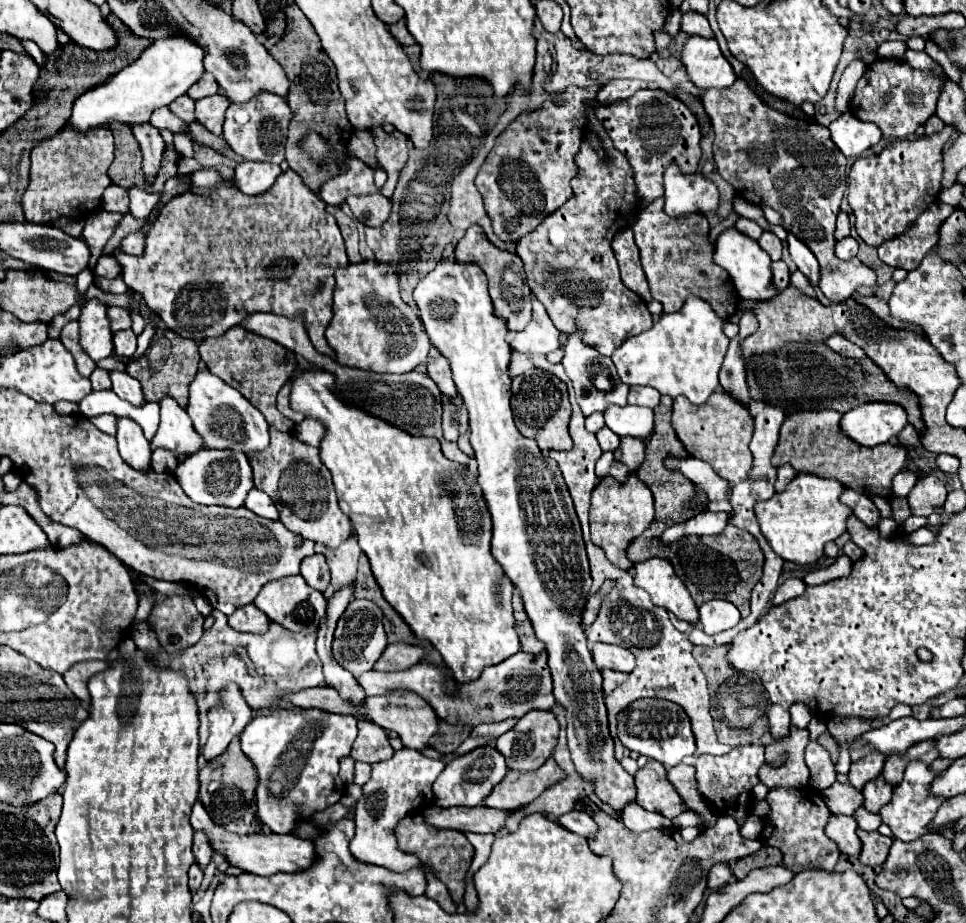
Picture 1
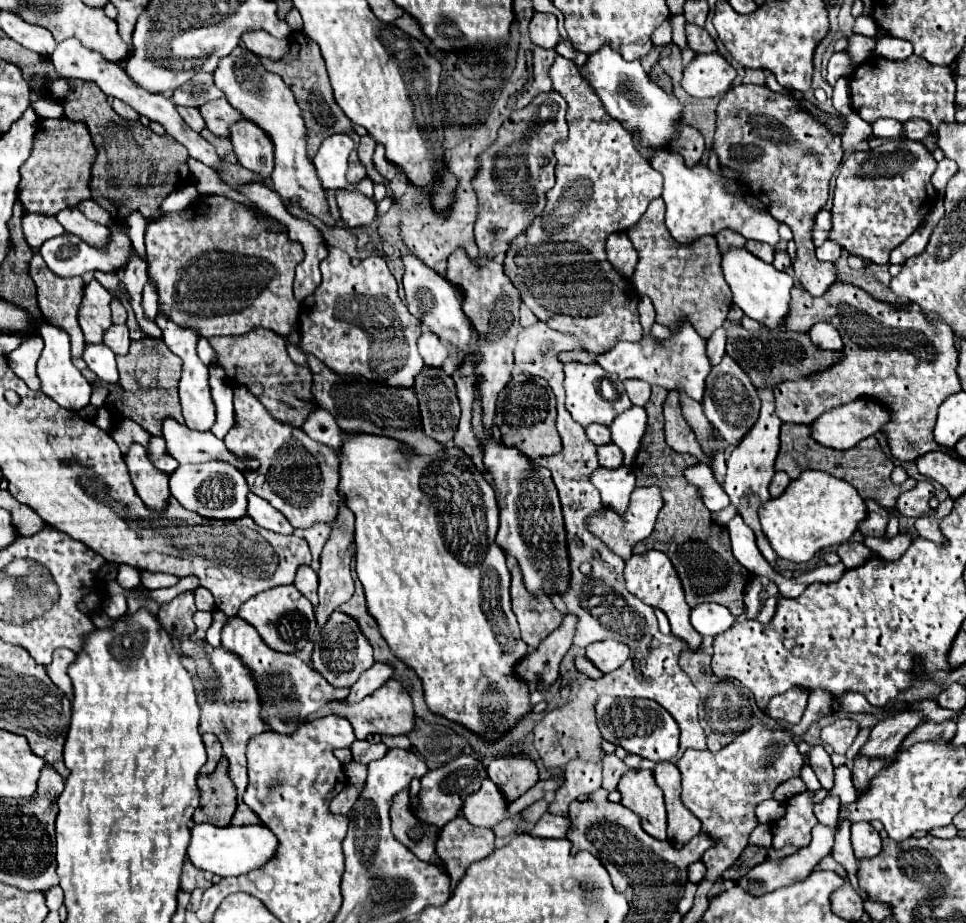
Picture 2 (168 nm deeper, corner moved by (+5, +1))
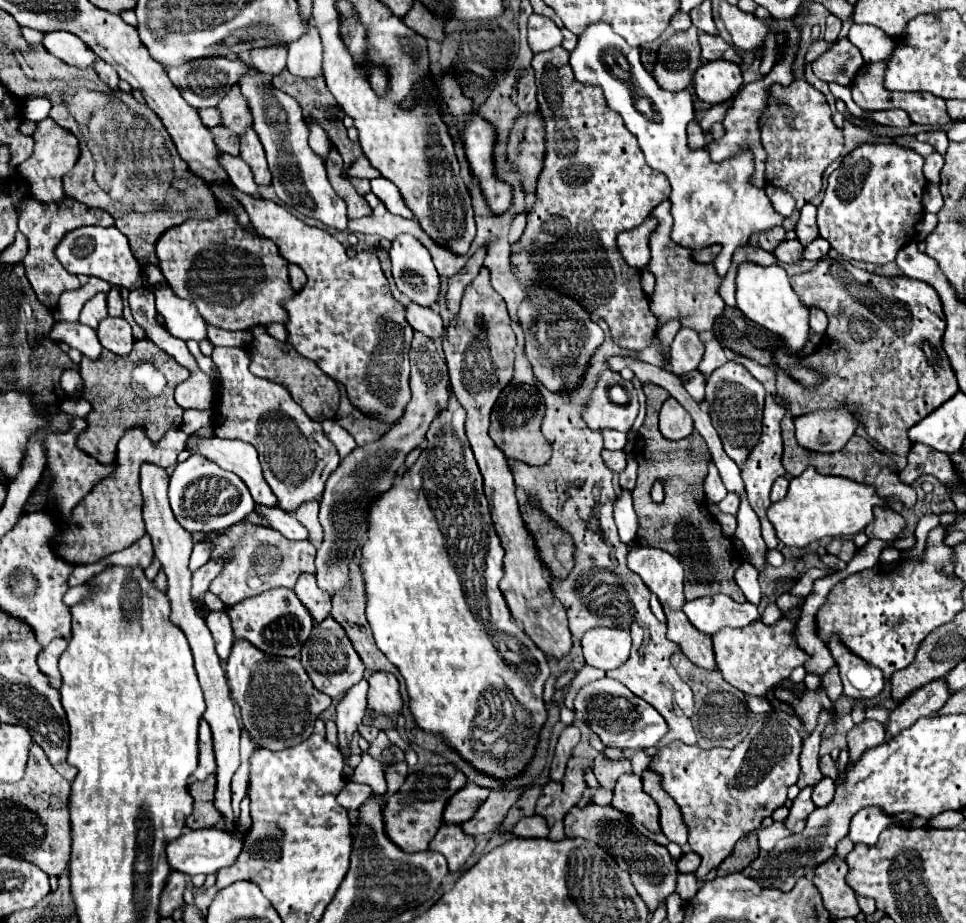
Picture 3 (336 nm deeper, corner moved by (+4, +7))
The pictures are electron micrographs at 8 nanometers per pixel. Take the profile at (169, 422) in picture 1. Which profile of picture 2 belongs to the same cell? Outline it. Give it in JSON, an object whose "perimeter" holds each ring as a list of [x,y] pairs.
{"perimeter":[[[175,419],[163,421],[163,437],[169,453],[179,463],[207,463],[211,459],[223,459],[231,463],[235,469],[239,469],[241,473],[247,473],[259,467],[255,459],[249,459],[249,457],[239,459],[237,455],[231,455],[231,451],[225,449],[225,443],[217,439],[211,431],[207,433],[191,431],[189,427],[179,425]]]}

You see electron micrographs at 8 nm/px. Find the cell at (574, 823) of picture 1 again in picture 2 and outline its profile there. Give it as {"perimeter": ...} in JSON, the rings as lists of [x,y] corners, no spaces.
{"perimeter":[[[545,813],[545,815],[535,823],[535,827],[529,831],[529,835],[533,835],[533,837],[543,837],[543,839],[559,839],[559,837],[565,837],[567,827],[569,827],[567,821],[569,821],[567,817],[559,817],[559,815]]]}

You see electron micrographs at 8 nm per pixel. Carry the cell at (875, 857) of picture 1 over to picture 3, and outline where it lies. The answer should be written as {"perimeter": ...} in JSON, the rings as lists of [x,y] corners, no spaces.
{"perimeter":[[[864,807],[852,817],[848,837],[852,839],[852,843],[874,845],[878,841],[878,835],[882,833],[882,829],[888,827],[890,823],[894,823],[894,819],[888,817],[886,813],[880,813],[880,809]]]}

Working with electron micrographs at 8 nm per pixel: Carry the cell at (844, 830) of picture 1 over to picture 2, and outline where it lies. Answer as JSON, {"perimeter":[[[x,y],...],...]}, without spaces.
{"perimeter":[[[827,795],[821,803],[817,803],[815,805],[815,817],[819,819],[819,823],[835,827],[835,823],[839,821],[839,797]]]}

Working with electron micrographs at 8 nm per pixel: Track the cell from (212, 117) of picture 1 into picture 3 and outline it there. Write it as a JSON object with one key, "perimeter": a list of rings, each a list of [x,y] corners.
{"perimeter":[[[232,85],[232,89],[226,93],[226,97],[218,103],[220,115],[222,115],[222,125],[230,129],[236,135],[242,135],[244,129],[252,127],[252,115],[250,109],[240,93],[238,85]]]}

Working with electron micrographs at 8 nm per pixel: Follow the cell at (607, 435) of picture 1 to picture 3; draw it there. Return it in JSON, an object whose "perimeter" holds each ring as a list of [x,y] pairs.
{"perimeter":[[[602,451],[602,459],[606,463],[606,467],[614,473],[620,473],[626,467],[626,453],[624,451]]]}

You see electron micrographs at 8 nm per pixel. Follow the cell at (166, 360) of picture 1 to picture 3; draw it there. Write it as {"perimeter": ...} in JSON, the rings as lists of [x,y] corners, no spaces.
{"perimeter":[[[150,339],[134,341],[134,349],[128,355],[104,351],[100,361],[88,361],[84,357],[80,371],[86,383],[84,399],[92,403],[92,413],[86,417],[88,431],[80,435],[80,449],[96,455],[102,463],[112,463],[116,445],[128,427],[142,425],[152,441],[160,441],[166,431],[182,425],[184,409],[174,401],[174,389],[188,379],[190,371]]]}

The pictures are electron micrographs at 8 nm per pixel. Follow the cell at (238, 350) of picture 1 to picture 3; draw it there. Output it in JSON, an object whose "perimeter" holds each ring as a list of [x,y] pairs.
{"perimeter":[[[258,325],[250,329],[254,339],[248,345],[250,351],[250,371],[262,379],[268,379],[272,383],[284,385],[292,399],[308,413],[308,417],[312,417],[314,421],[324,421],[324,419],[334,419],[336,415],[336,405],[338,405],[338,387],[332,381],[332,377],[328,377],[314,361],[308,361],[306,357],[302,357],[300,353],[296,353],[296,349],[292,349],[290,343],[282,343],[276,341],[272,335],[268,335],[266,327]]]}

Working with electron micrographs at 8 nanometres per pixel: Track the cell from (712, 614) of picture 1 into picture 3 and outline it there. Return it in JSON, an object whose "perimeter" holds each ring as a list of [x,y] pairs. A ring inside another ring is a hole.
{"perimeter":[[[728,595],[692,599],[684,605],[684,613],[688,615],[690,623],[706,635],[714,635],[722,627],[744,627],[759,619],[756,605],[750,602],[737,603]],[[738,616],[742,618],[738,618]]]}

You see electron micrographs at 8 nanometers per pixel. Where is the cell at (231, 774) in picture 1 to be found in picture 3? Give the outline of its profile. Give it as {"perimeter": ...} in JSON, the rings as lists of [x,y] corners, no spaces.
{"perimeter":[[[208,775],[206,781],[194,781],[190,783],[188,791],[194,797],[194,811],[186,819],[186,825],[190,829],[202,829],[202,827],[214,827],[222,821],[220,811],[214,807],[214,791],[216,791],[216,775]]]}

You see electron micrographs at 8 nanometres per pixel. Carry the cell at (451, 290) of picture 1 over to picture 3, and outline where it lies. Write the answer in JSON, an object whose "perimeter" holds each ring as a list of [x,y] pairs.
{"perimeter":[[[400,235],[390,247],[396,287],[414,303],[432,307],[440,297],[440,275],[428,249],[412,235]]]}

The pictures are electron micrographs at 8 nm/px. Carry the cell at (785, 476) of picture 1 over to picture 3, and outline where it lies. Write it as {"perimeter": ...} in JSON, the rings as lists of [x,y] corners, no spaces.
{"perimeter":[[[778,477],[778,479],[774,481],[774,485],[772,485],[770,499],[772,499],[772,501],[780,501],[780,499],[784,499],[786,491],[788,491],[788,477]]]}

